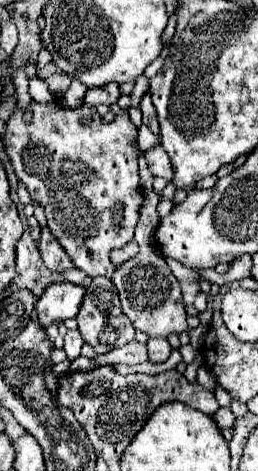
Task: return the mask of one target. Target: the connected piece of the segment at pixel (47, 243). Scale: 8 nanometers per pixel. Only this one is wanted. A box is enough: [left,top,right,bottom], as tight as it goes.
[39,228,73,272]

